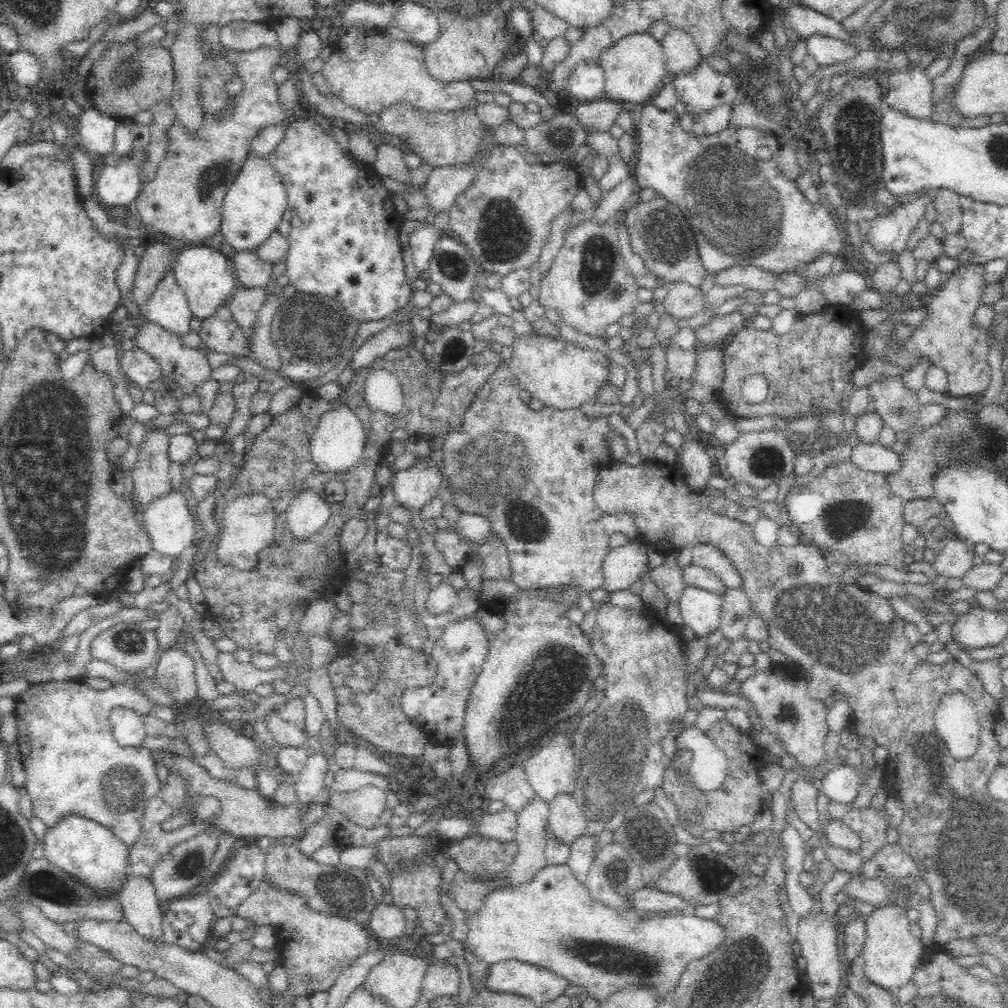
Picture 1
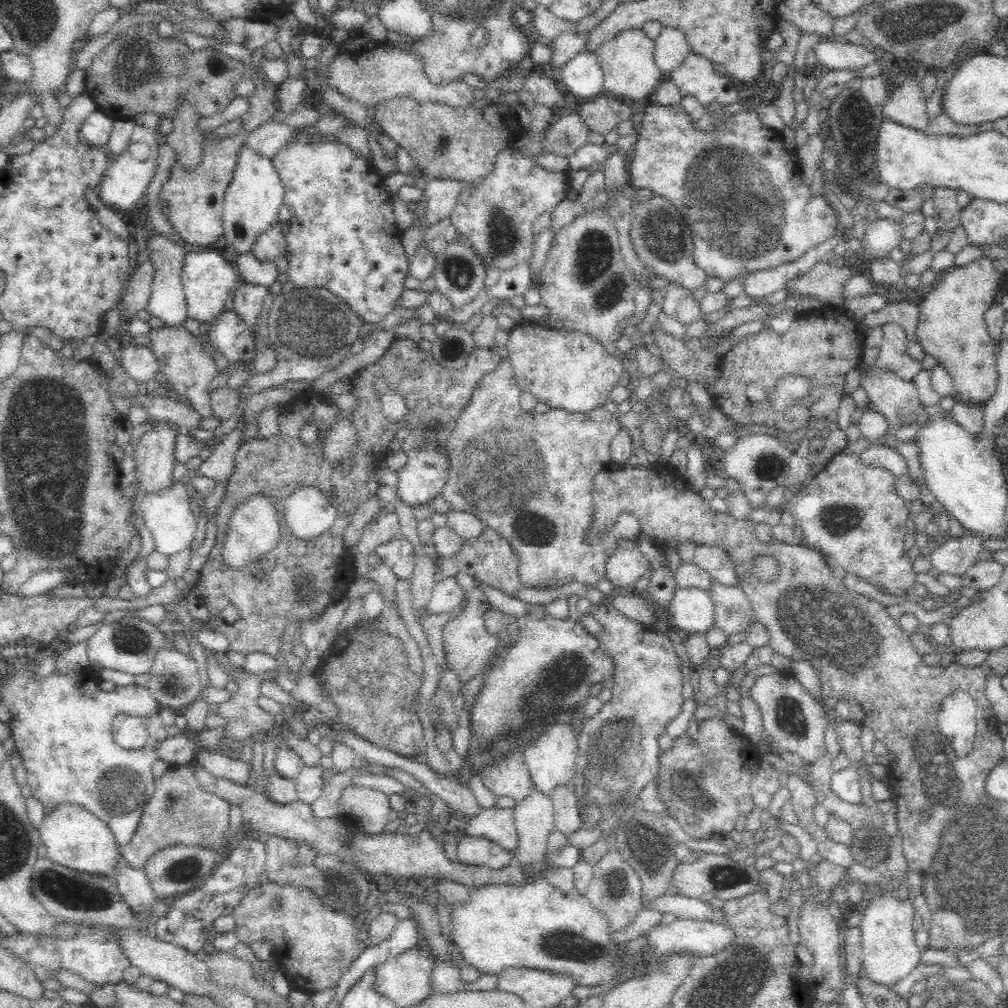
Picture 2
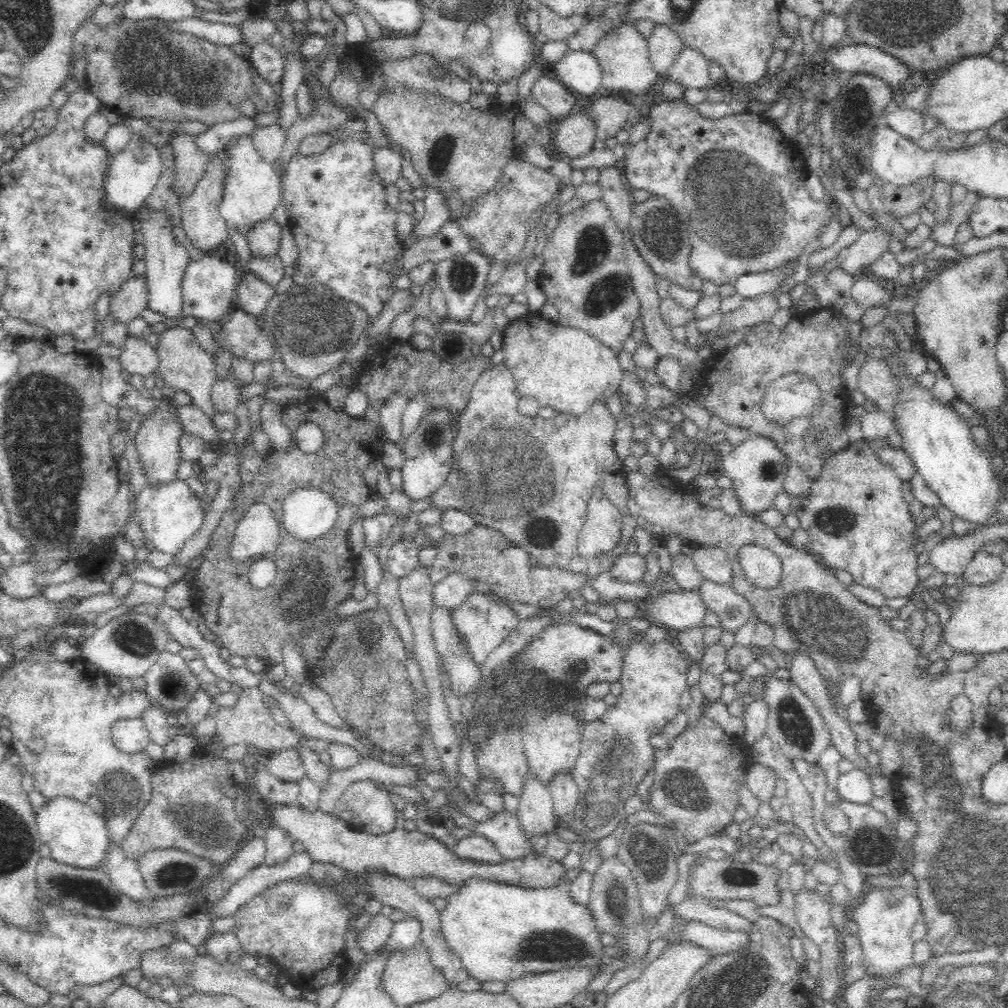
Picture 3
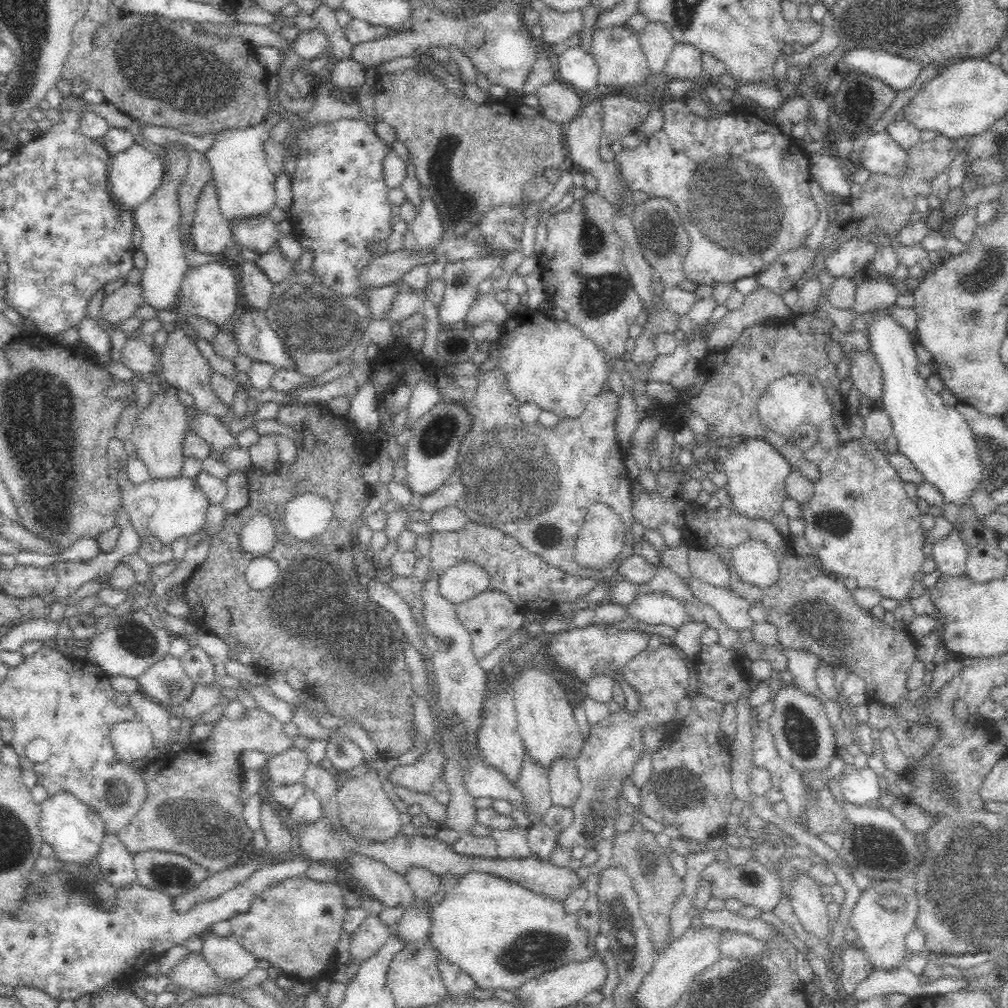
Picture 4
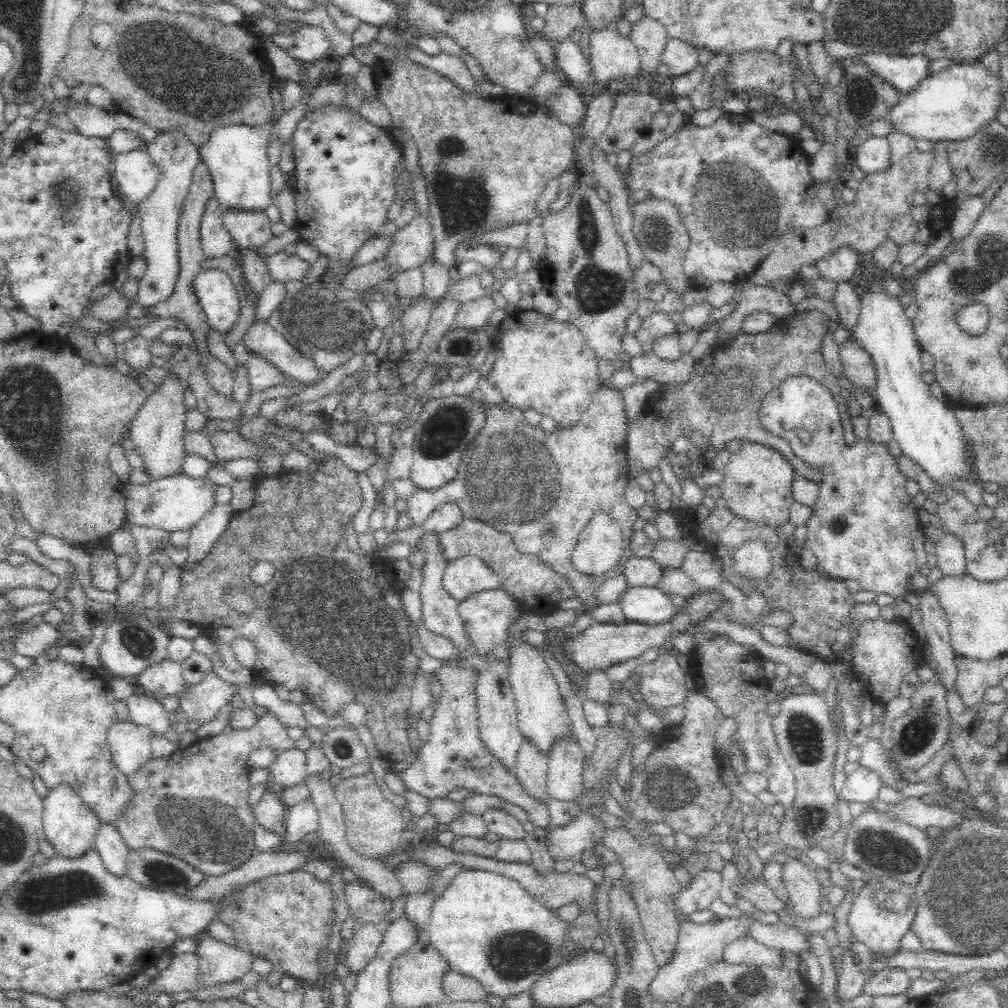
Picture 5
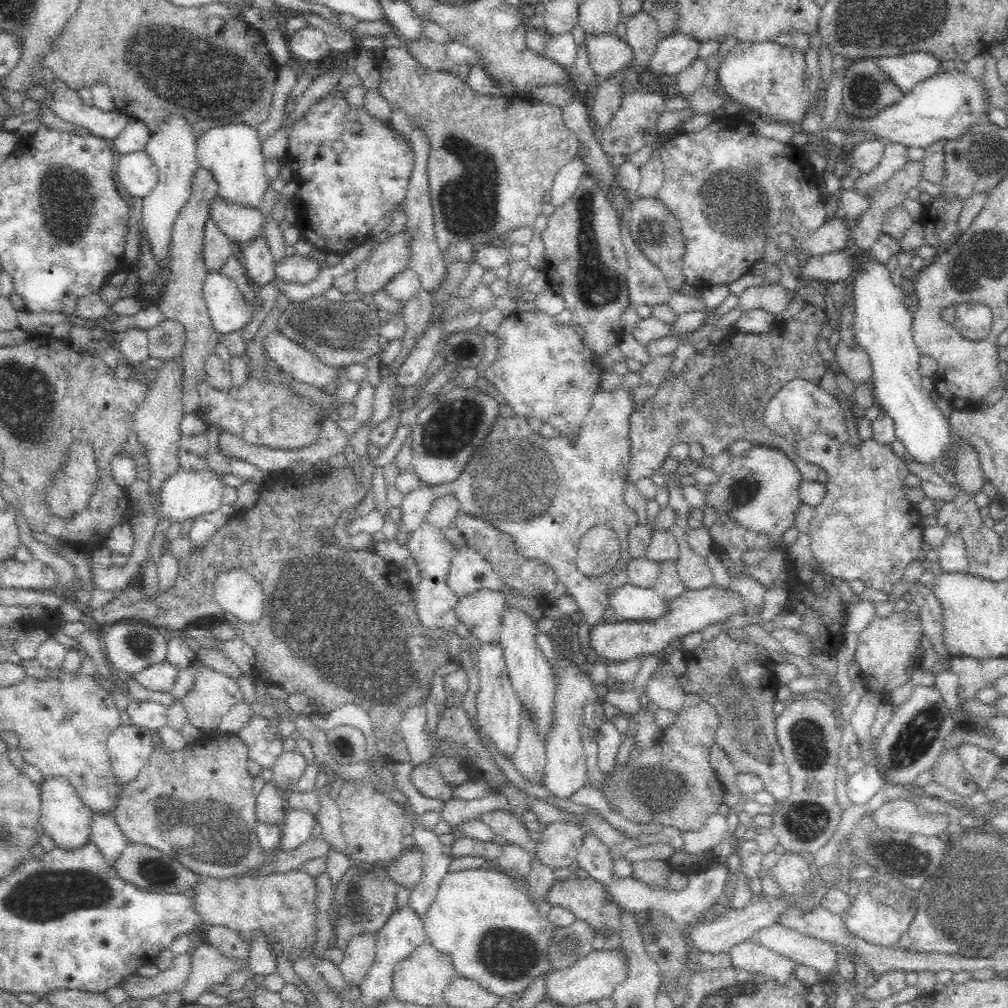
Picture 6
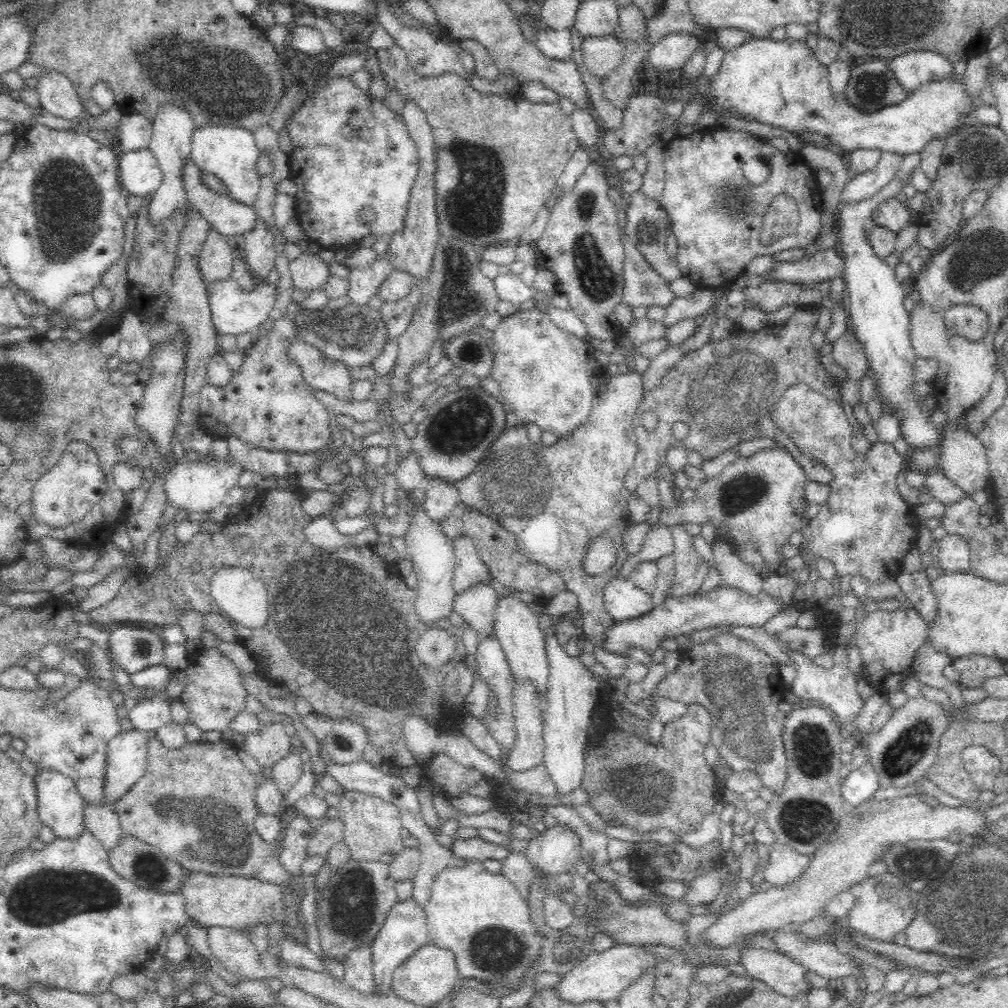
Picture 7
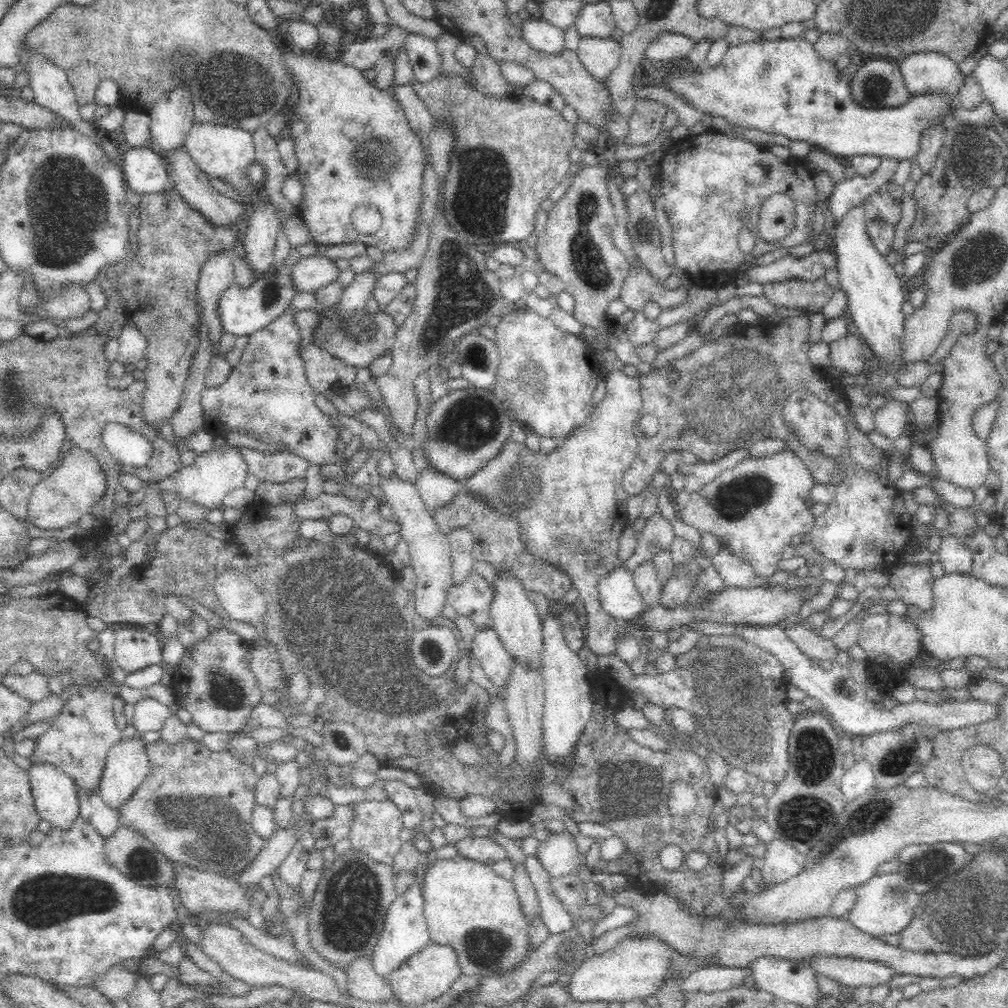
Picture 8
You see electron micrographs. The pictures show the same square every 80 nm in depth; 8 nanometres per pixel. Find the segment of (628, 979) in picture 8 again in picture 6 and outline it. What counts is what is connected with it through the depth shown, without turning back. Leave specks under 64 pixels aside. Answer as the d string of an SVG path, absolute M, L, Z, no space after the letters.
M595 950L574 961L570 966L546 973L544 999L556 1005L578 1006L612 997L627 975L627 966L621 950Z

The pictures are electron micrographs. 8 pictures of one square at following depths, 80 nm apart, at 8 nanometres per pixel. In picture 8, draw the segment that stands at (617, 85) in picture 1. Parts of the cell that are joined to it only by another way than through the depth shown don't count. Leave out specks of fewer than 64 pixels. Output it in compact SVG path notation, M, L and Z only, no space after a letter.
M581 38L576 54L592 78L603 82L617 67L621 46L609 38Z

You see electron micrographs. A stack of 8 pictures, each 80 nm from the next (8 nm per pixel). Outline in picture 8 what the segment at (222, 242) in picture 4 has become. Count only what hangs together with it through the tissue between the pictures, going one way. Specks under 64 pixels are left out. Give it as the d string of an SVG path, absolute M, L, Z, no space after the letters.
M226 249L209 251L200 269L196 286L202 307L204 307L206 321L208 321L210 339L212 339L214 346L217 346L221 334L224 333L217 317L217 302L226 287L234 283L233 257L234 253Z

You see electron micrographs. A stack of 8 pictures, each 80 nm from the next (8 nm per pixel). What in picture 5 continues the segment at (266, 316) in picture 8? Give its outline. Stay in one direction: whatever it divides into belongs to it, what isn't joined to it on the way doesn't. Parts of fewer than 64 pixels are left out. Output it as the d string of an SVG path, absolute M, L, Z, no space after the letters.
M218 268L200 269L191 282L191 289L210 328L220 334L232 330L239 320L240 303L230 275Z

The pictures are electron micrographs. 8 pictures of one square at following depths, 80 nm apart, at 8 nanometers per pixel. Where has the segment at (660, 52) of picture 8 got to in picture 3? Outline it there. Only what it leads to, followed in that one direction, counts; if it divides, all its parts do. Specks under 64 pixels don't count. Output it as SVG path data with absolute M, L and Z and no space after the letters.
M685 47L666 73L671 81L677 82L682 88L706 90L710 86L718 86L710 78L708 62L701 52Z

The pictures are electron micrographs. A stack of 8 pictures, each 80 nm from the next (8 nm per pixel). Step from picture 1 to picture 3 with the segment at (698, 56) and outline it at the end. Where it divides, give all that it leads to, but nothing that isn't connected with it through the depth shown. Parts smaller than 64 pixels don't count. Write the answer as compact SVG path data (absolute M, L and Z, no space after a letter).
M657 25L654 33L647 39L650 61L654 70L660 74L667 72L685 48L683 40L670 27Z

